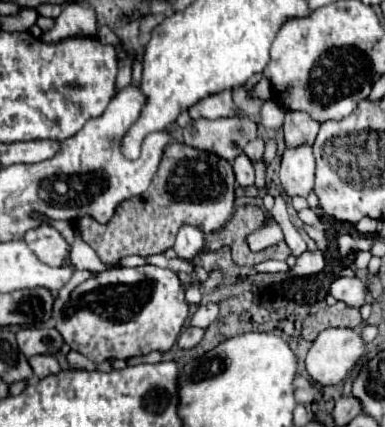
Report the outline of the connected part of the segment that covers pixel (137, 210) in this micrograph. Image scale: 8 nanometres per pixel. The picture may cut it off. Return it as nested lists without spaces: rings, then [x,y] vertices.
[[[174,143],[164,149],[160,167],[146,193],[118,205],[110,223],[102,225],[92,217],[82,217],[74,221],[74,229],[106,265],[128,255],[158,255],[174,245],[182,225],[192,225],[202,233],[222,229],[234,211],[234,187],[234,171],[228,161],[184,143]]]

